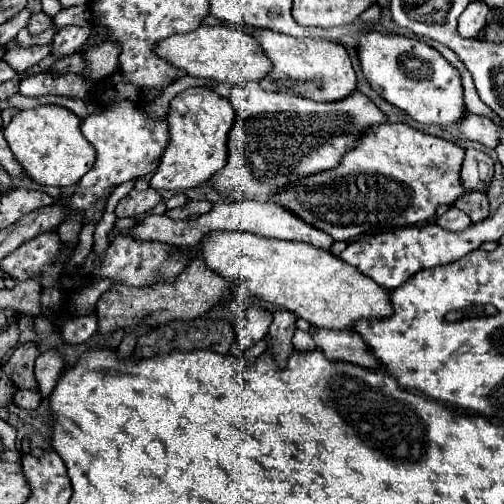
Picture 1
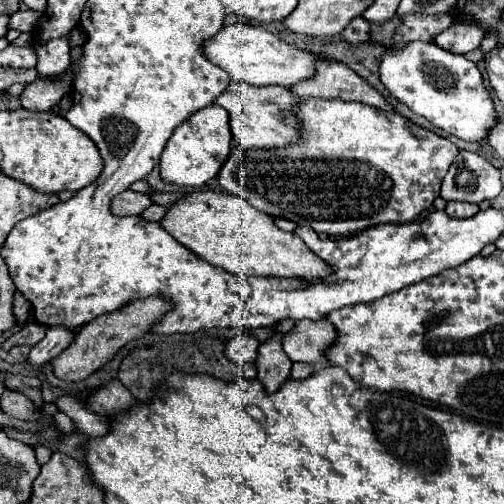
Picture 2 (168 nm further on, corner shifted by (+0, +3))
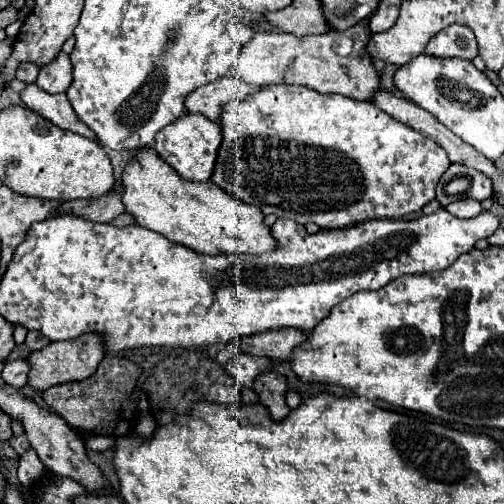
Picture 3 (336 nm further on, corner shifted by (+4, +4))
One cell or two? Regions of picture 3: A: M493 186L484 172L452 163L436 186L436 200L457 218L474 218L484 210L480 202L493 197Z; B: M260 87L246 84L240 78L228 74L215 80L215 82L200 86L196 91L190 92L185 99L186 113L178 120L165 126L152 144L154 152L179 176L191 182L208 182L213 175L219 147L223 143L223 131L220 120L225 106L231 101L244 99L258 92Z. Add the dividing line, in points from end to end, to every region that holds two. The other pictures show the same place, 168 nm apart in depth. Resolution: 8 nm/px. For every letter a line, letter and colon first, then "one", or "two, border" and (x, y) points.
A: two, border (479, 202), (476, 199), (462, 198), (444, 206)
B: two, border (186, 112), (199, 113), (219, 123)

